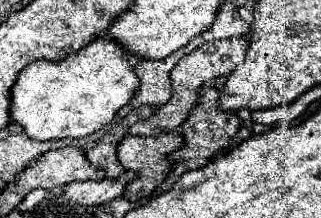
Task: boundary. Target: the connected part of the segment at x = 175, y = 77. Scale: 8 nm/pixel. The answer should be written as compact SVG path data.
M234 36L234 38L224 38L218 42L206 42L200 48L196 48L194 52L190 52L188 56L184 56L170 72L172 78L172 100L168 100L168 104L160 106L152 118L144 120L144 122L136 122L130 128L132 136L154 136L154 134L164 134L164 132L172 132L176 130L194 110L194 106L198 104L200 98L200 86L216 76L228 76L238 64L244 62L248 50L248 36Z

